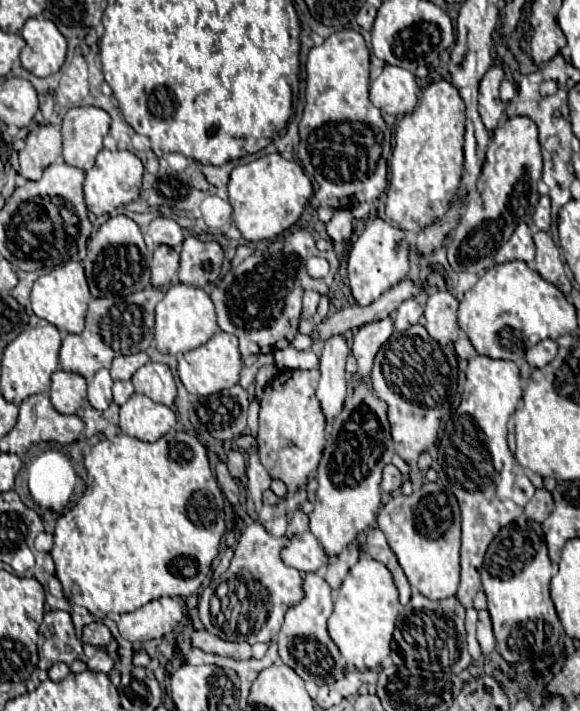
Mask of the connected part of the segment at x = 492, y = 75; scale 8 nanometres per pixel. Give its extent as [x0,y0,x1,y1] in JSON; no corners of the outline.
[479,65,505,131]

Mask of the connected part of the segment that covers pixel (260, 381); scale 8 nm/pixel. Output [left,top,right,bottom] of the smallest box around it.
[255,364,276,399]

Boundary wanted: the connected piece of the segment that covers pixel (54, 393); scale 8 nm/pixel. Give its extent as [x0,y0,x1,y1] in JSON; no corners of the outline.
[51,369,87,415]

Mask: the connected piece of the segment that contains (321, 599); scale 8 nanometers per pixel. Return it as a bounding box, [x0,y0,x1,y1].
[275,573,345,685]

